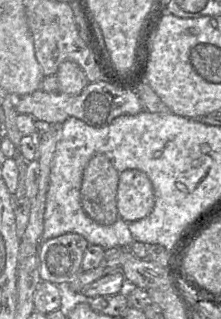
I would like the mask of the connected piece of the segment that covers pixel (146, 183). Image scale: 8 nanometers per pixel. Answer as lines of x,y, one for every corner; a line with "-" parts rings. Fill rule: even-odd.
129,169
120,173
117,188
117,210
125,222
133,222
148,216
155,205
152,183
139,170

